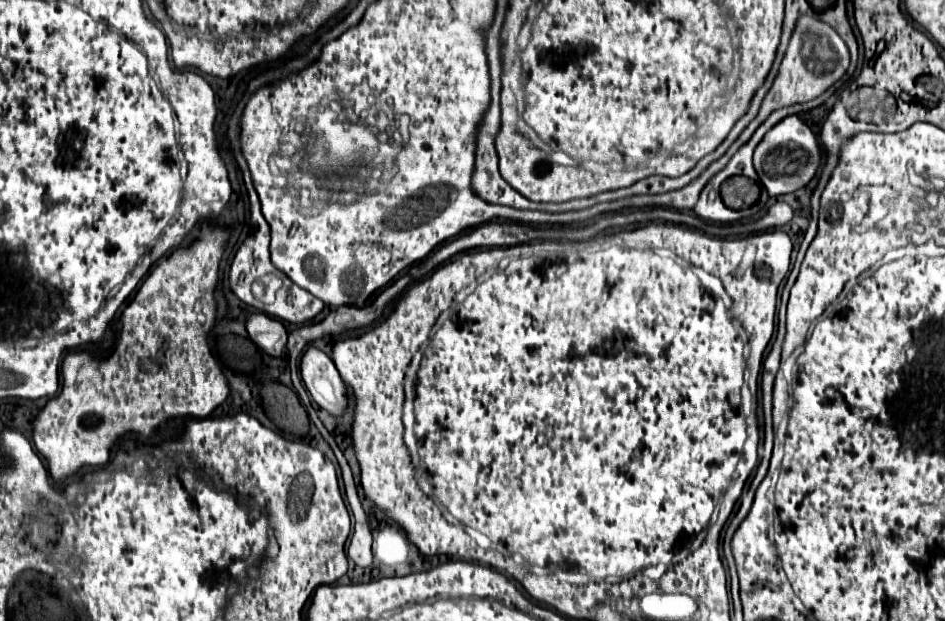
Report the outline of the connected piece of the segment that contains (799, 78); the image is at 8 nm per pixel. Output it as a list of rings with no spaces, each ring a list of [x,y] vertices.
[[[801,13],[797,23],[795,23],[793,35],[789,39],[785,57],[779,65],[779,73],[777,73],[771,89],[767,91],[757,117],[743,129],[743,133],[737,137],[737,141],[743,143],[749,135],[753,135],[755,127],[771,111],[775,111],[779,107],[785,107],[785,105],[811,101],[817,95],[821,95],[823,89],[831,87],[835,81],[839,81],[845,75],[847,67],[849,67],[849,51],[847,51],[847,45],[843,43],[843,39],[837,35],[837,31],[829,23],[823,23],[821,19],[817,19],[809,13]]]

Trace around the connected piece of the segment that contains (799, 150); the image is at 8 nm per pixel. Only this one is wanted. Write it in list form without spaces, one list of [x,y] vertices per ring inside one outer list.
[[[789,115],[781,119],[777,125],[773,125],[753,153],[753,165],[759,175],[759,181],[773,197],[793,193],[805,187],[813,179],[819,167],[819,161],[821,161],[821,149],[819,149],[817,137],[797,115]]]

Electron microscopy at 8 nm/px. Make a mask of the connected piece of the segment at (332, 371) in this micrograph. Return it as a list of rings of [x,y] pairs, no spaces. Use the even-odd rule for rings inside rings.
[[[307,347],[301,357],[301,377],[319,407],[327,409],[331,415],[343,413],[347,405],[345,387],[329,355],[317,347]]]

